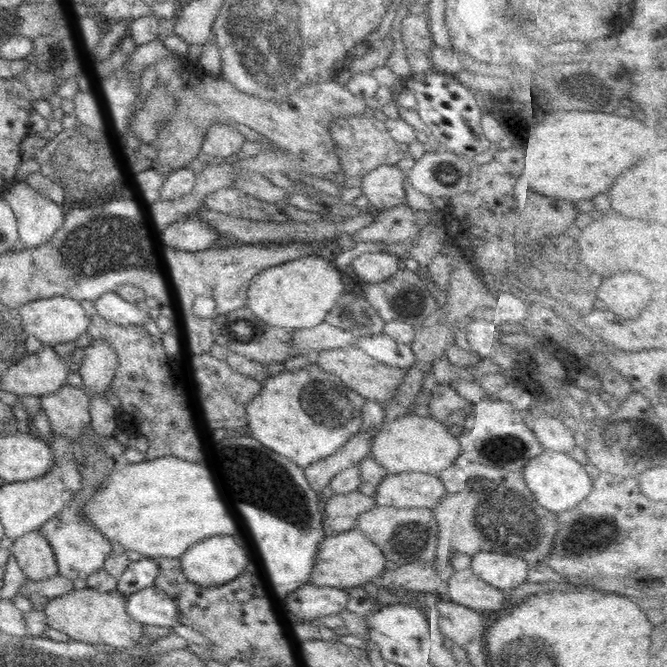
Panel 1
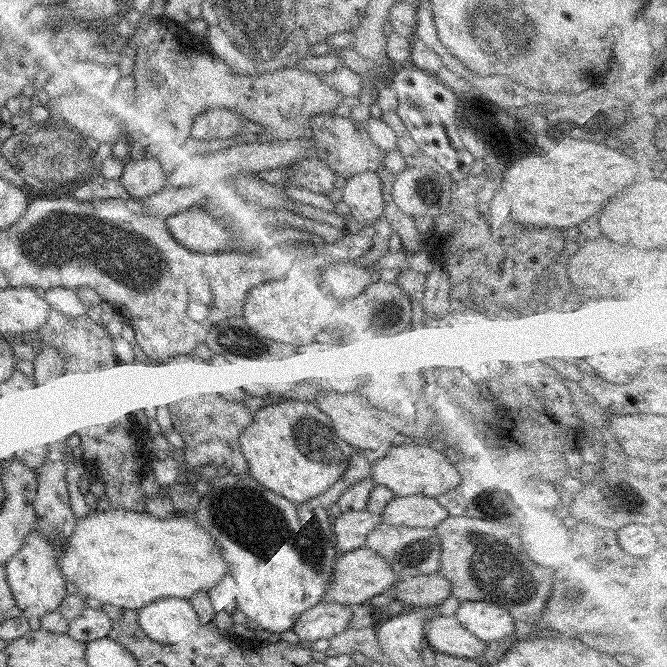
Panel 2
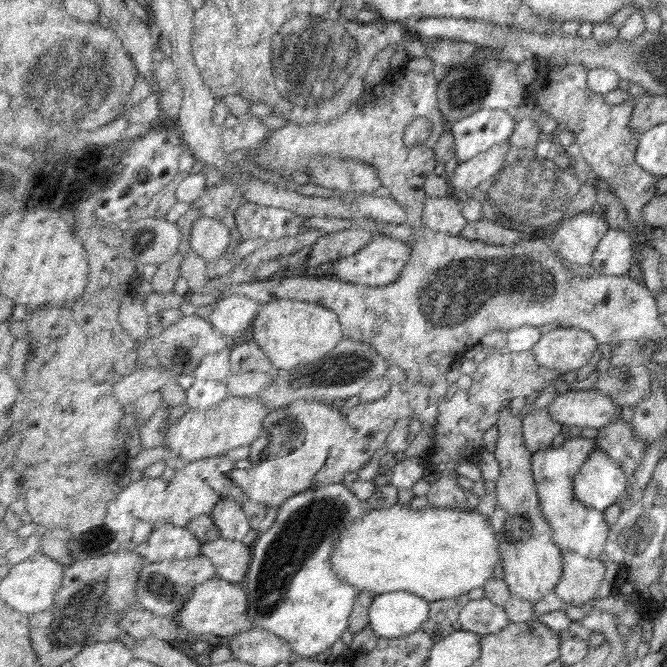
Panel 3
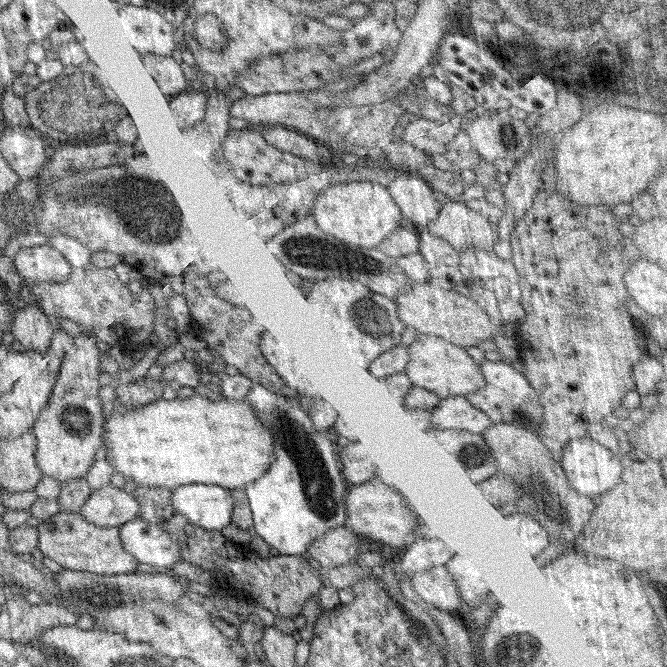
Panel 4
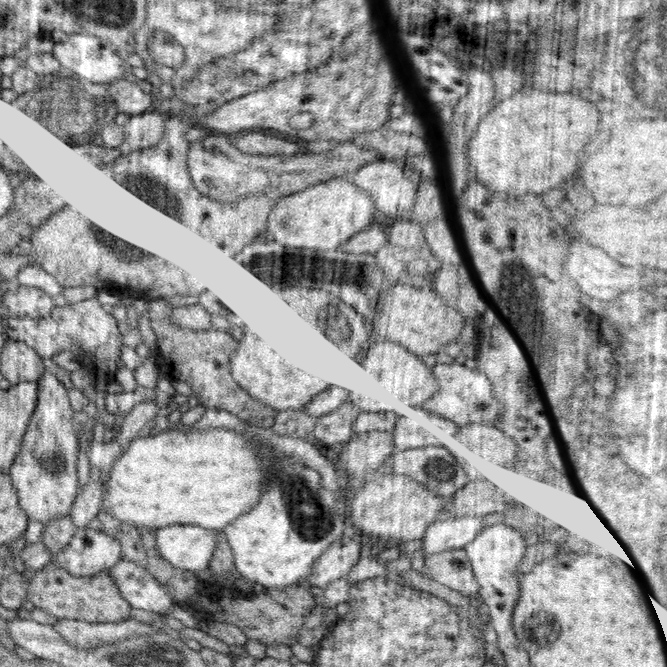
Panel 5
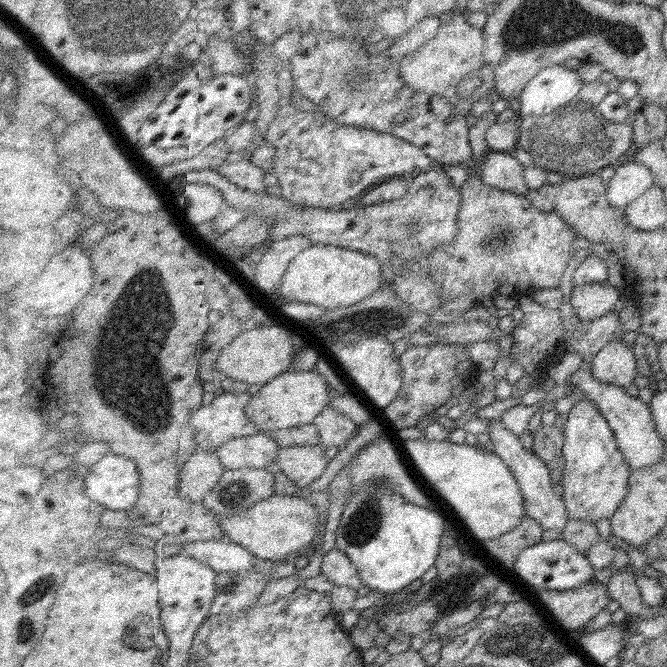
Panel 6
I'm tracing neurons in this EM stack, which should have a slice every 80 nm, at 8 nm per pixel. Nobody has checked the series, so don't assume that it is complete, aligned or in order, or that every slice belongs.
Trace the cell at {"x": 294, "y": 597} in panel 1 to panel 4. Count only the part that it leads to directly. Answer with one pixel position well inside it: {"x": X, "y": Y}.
{"x": 341, "y": 545}

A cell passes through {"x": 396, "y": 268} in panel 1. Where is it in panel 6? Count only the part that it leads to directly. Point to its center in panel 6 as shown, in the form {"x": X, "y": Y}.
{"x": 268, "y": 271}

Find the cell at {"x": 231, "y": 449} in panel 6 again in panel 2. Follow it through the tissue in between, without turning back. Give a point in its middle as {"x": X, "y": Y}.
{"x": 408, "y": 512}

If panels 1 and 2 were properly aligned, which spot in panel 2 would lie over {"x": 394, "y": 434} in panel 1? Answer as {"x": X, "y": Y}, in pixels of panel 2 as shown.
{"x": 401, "y": 463}

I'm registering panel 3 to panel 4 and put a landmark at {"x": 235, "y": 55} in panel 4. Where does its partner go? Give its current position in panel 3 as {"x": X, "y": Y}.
{"x": 391, "y": 156}

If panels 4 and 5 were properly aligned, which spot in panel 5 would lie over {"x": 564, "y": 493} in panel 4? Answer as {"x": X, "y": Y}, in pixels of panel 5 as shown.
{"x": 550, "y": 478}

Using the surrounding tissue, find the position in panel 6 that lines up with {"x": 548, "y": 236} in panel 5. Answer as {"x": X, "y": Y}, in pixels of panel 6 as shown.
{"x": 109, "y": 247}

